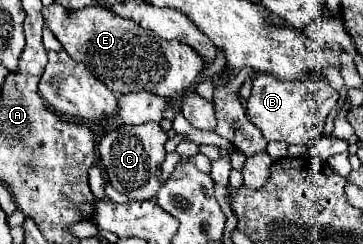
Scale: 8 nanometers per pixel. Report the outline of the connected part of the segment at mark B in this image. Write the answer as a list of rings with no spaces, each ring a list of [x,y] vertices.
[[[258,73],[252,95],[246,101],[248,119],[262,131],[268,141],[286,141],[288,145],[306,145],[324,131],[324,121],[340,95],[330,87],[324,73],[312,73],[302,81],[282,81],[274,75]]]

